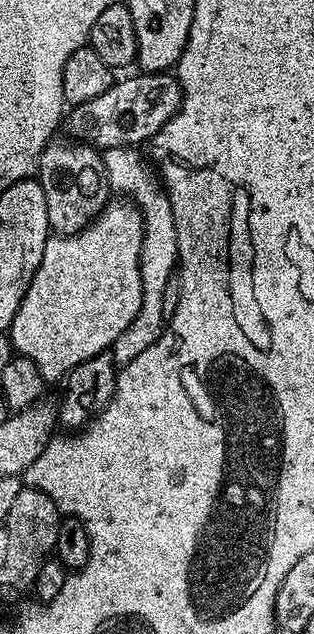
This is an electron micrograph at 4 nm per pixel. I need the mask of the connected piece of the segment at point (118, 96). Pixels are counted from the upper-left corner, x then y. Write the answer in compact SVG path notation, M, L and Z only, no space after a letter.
M154 72L136 75L129 76L126 80L118 79L110 88L103 90L99 98L91 98L91 102L70 107L63 120L64 131L69 131L66 133L72 139L79 140L83 144L92 144L98 150L144 145L181 109L181 84L173 74Z

